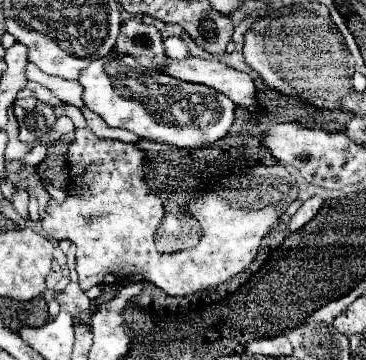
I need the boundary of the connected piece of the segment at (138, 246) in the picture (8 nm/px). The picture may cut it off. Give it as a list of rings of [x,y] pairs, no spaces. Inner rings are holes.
[[[54,106],[54,113],[66,114],[72,118],[76,126],[76,136],[68,148],[68,166],[70,166],[70,178],[74,186],[88,184],[90,188],[84,190],[82,198],[76,198],[68,194],[64,204],[56,204],[50,200],[50,206],[44,216],[44,232],[46,236],[60,240],[68,238],[76,244],[76,270],[78,270],[78,284],[82,290],[88,290],[92,286],[100,284],[130,284],[130,282],[142,282],[148,280],[160,290],[164,290],[170,296],[184,296],[194,294],[198,290],[208,290],[212,286],[218,286],[232,278],[234,274],[248,268],[248,264],[256,258],[262,238],[272,230],[272,226],[278,224],[280,216],[286,212],[286,208],[298,198],[298,184],[294,176],[282,166],[282,164],[262,164],[256,162],[256,168],[250,168],[246,172],[246,164],[240,162],[240,176],[220,176],[216,180],[214,174],[214,144],[212,144],[212,184],[208,176],[208,146],[204,148],[192,148],[192,150],[180,150],[176,148],[176,158],[182,158],[186,166],[190,168],[190,174],[194,178],[204,178],[204,192],[200,196],[192,196],[192,204],[188,206],[190,212],[196,216],[202,238],[194,248],[178,250],[178,252],[158,252],[156,248],[156,230],[164,218],[164,196],[160,196],[160,190],[156,190],[144,174],[148,172],[146,156],[136,144],[124,144],[118,140],[104,140],[90,132],[86,126],[86,120],[82,112],[76,106]]]

